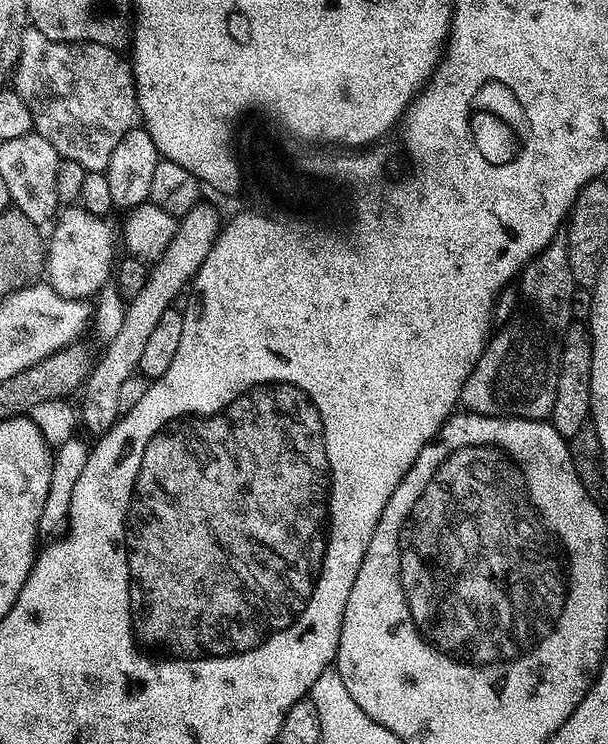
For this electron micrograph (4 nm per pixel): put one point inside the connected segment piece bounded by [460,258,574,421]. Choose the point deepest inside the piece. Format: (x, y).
(515, 377)

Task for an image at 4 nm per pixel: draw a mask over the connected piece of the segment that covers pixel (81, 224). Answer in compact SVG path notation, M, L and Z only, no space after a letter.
M65 207L60 221L58 216L51 225L52 237L46 240L46 283L67 300L87 301L113 275L112 228L102 217L80 207Z

